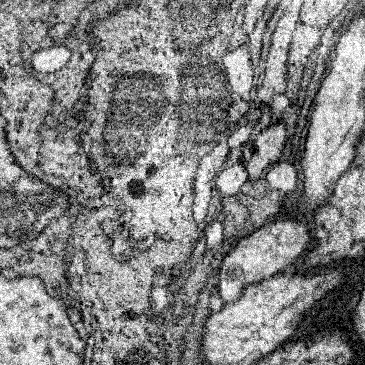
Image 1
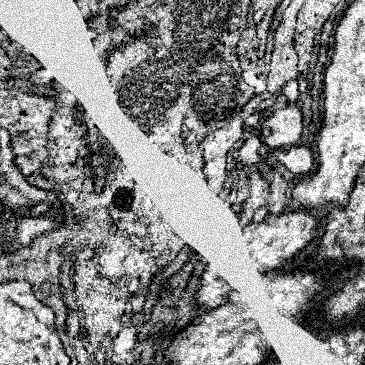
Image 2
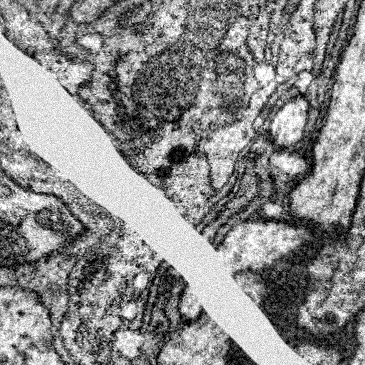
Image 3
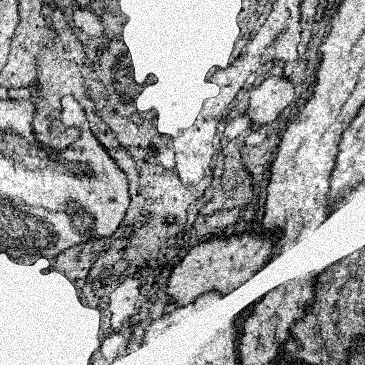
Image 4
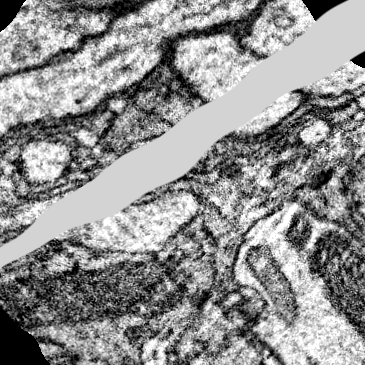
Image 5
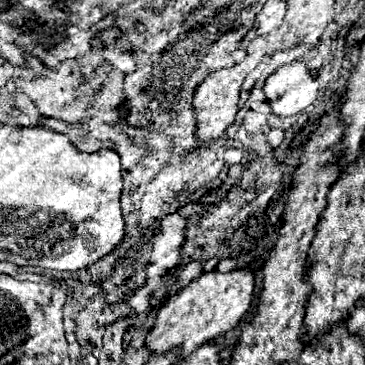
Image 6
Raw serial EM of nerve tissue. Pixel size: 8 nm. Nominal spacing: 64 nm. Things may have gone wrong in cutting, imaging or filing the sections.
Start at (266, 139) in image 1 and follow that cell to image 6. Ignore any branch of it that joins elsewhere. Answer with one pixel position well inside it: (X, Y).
(290, 91)

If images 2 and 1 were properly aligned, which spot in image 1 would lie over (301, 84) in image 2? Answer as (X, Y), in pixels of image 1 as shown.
(292, 92)

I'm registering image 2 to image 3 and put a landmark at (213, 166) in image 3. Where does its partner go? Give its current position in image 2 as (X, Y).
(205, 162)

